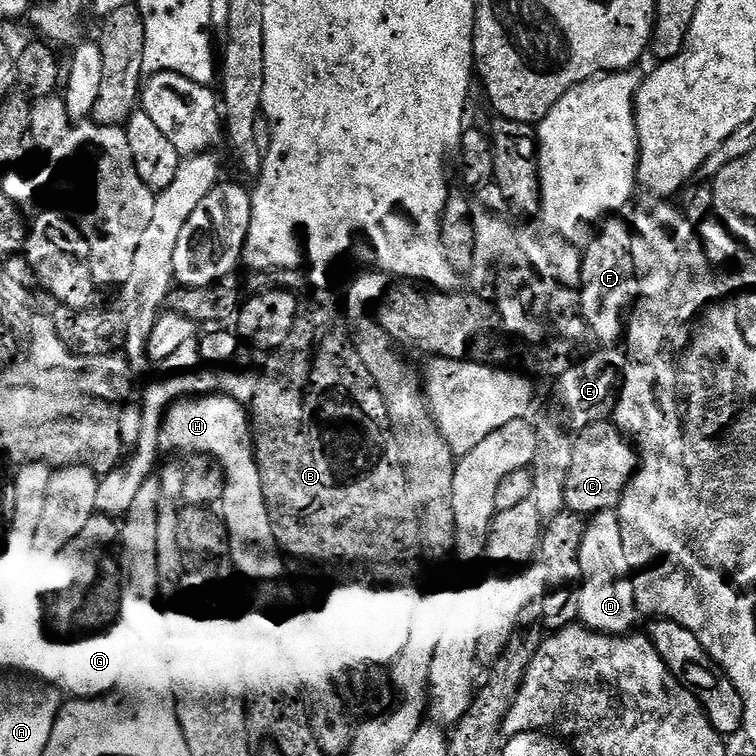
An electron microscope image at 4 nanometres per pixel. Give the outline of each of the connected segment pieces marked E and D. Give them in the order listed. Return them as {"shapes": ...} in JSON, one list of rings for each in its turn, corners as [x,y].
{"shapes":[[[[604,346],[584,361],[573,363],[555,381],[556,396],[560,399],[560,408],[567,427],[579,430],[599,420],[609,419],[615,413],[620,400],[620,387],[624,385],[624,370],[628,367],[628,357],[619,347]]],[[[619,511],[598,512],[587,521],[580,543],[580,574],[584,589],[578,595],[578,616],[583,627],[605,634],[627,633],[638,617],[638,609],[626,562],[626,546],[622,546]]]]}

